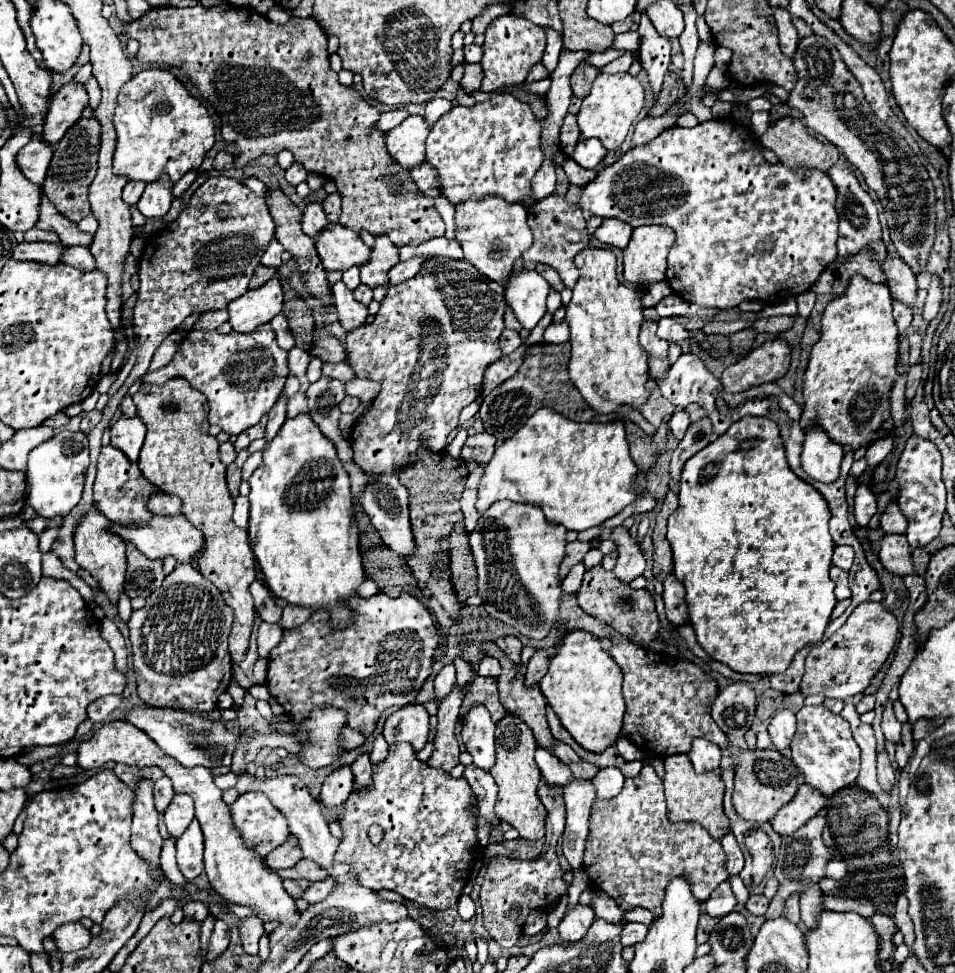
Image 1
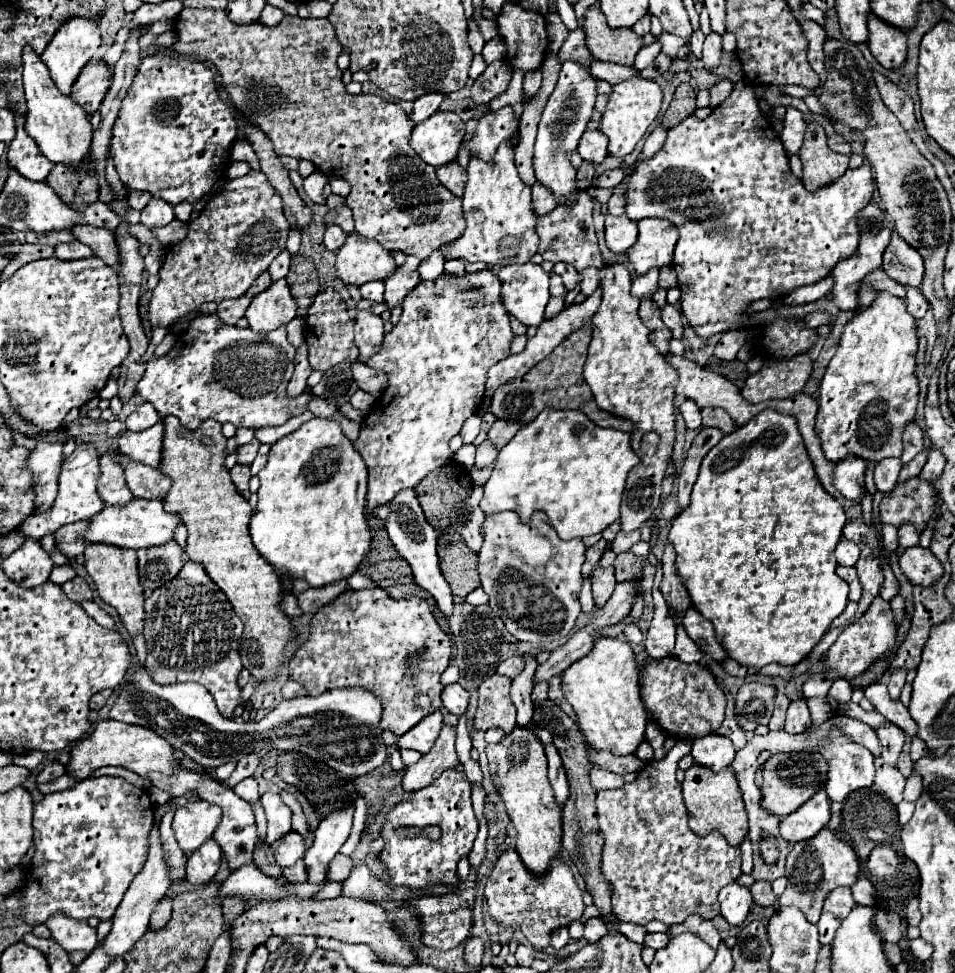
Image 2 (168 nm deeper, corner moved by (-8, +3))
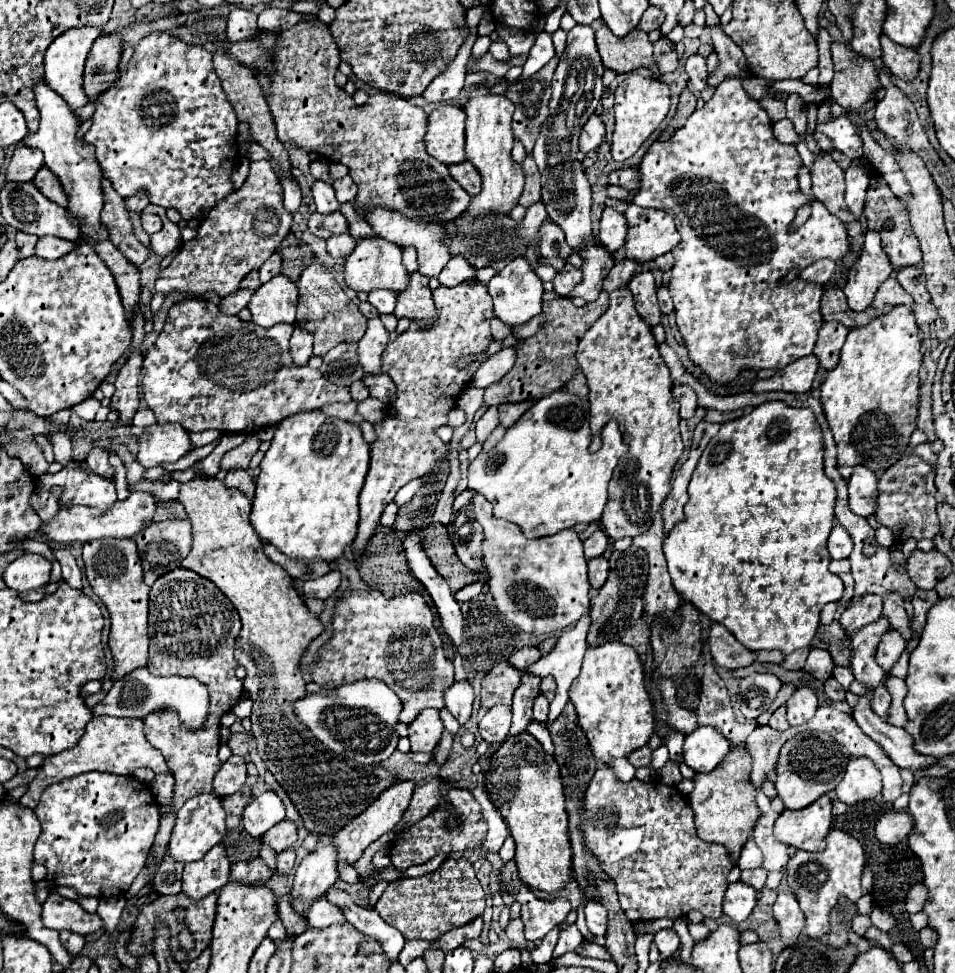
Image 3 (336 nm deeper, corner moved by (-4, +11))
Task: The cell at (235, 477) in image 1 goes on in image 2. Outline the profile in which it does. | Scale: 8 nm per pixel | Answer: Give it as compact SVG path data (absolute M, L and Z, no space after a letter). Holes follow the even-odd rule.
M235 464L235 466L231 468L231 480L233 480L233 484L237 486L237 490L241 492L241 496L243 496L245 500L249 500L249 496L251 496L251 492L249 492L249 478L251 478L249 466Z

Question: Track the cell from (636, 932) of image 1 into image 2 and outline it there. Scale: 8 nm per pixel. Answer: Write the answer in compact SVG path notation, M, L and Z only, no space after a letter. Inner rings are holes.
M647 934L645 944L649 948L653 948L653 950L661 950L661 948L665 948L669 944L669 936L667 934Z

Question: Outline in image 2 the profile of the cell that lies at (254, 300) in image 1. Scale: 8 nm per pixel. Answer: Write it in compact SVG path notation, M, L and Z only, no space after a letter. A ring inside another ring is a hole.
M277 280L267 290L257 294L247 308L245 318L255 332L271 332L297 318L297 304L289 292L287 282Z

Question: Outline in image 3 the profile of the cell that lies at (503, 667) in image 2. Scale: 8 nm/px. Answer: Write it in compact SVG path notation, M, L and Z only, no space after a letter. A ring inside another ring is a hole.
M521 648L517 650L511 658L509 658L509 664L513 664L513 668L519 668L521 672L529 666L529 664L535 664L537 660L541 658L541 652L537 648Z

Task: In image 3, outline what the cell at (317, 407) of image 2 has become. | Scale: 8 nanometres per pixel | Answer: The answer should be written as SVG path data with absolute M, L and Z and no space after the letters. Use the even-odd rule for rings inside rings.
M347 402L347 404L325 404L319 408L321 412L327 412L327 416L341 418L345 422L361 422L363 418L357 414L357 402Z

